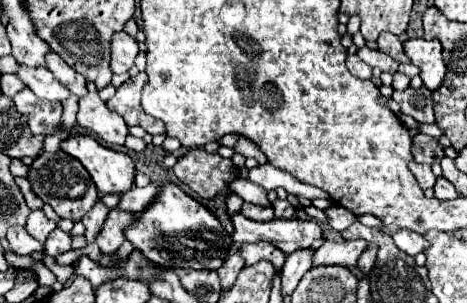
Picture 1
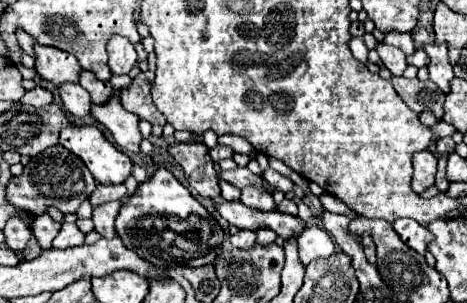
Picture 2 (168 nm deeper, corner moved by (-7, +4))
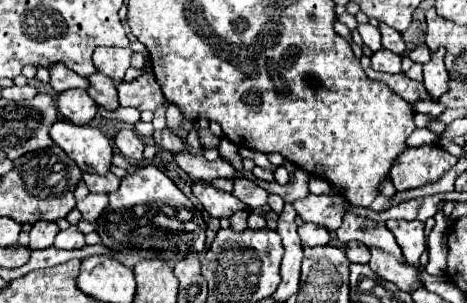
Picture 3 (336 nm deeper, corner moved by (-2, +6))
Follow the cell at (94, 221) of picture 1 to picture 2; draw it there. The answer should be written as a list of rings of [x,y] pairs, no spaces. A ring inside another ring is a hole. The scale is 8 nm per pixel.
[[[98,185],[96,191],[90,195],[90,203],[92,205],[100,205],[100,203],[108,203],[108,201],[116,201],[116,199],[124,199],[126,195],[126,185]]]

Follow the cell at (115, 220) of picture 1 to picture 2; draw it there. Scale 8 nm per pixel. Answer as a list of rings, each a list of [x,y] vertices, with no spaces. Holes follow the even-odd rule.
[[[112,201],[112,203],[102,203],[96,205],[92,211],[92,221],[94,221],[94,231],[98,231],[104,239],[114,239],[116,231],[114,231],[114,221],[116,215],[120,211],[120,201]]]

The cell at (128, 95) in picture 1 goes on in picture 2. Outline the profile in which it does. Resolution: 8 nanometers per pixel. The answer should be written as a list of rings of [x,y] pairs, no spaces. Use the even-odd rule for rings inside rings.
[[[152,71],[138,73],[128,87],[120,89],[120,103],[124,105],[126,111],[136,113],[140,119],[150,121],[152,125],[166,125],[166,117],[160,115],[158,107],[152,103],[150,97],[152,83],[154,83]]]

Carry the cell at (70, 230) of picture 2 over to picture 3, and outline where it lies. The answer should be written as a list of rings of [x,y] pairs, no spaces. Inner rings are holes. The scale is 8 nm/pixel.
[[[71,225],[65,231],[59,231],[53,243],[57,249],[81,249],[85,245],[83,233],[77,229],[77,225]]]

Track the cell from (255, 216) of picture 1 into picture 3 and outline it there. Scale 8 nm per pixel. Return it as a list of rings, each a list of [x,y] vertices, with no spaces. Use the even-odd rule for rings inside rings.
[[[237,177],[235,181],[235,189],[233,195],[243,201],[245,205],[249,205],[255,211],[261,211],[261,207],[267,203],[267,191],[261,189],[257,183],[245,179],[245,177]]]

